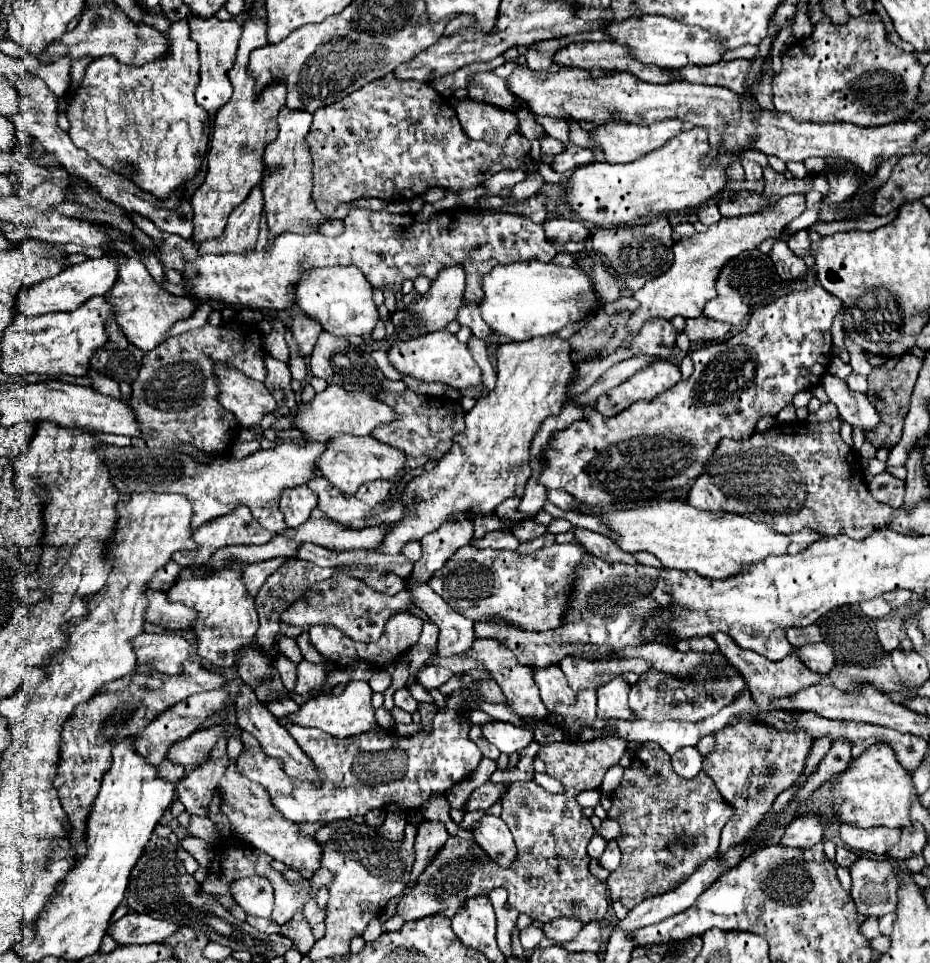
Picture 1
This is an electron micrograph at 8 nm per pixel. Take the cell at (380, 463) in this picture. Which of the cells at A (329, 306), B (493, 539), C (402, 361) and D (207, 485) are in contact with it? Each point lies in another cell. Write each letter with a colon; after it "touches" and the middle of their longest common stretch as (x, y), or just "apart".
A: apart
B: apart
C: apart
D: touches (320, 455)

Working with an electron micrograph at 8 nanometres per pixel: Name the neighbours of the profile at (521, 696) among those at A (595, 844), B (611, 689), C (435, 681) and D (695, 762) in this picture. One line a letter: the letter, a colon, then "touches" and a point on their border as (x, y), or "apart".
A: apart
B: apart
C: touches (442, 667)
D: apart

